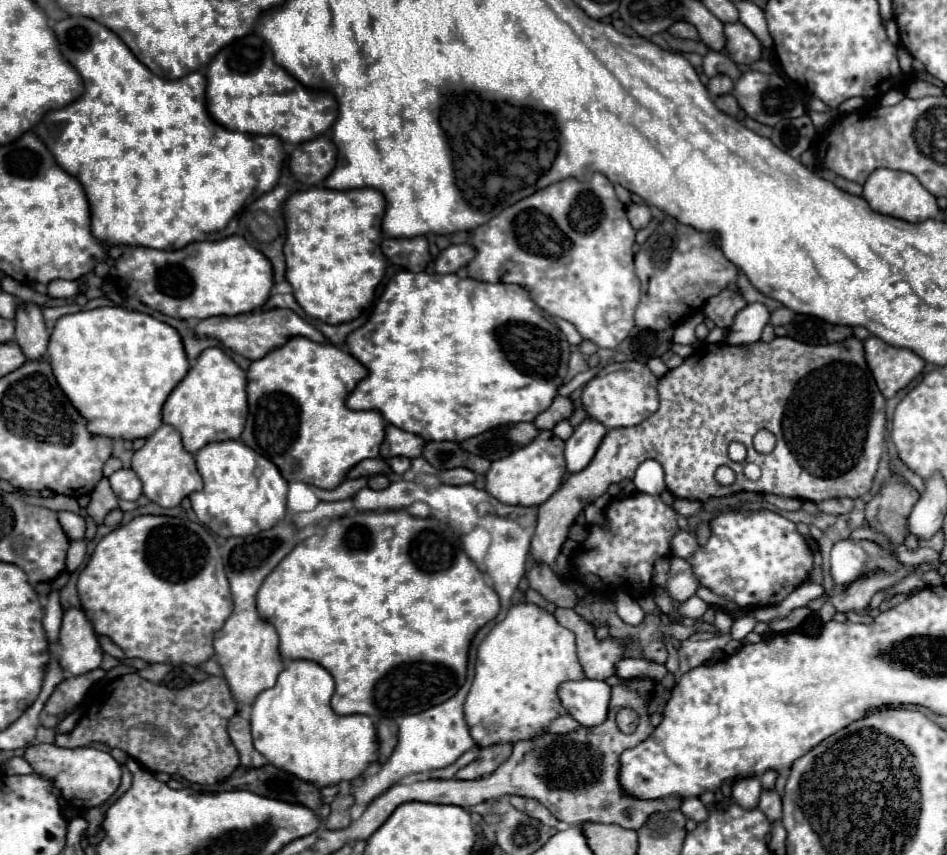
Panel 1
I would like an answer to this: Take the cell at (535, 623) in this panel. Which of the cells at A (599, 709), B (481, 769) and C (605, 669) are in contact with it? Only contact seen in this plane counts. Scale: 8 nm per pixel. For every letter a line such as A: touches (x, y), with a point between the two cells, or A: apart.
A: touches (559, 697)
B: touches (497, 743)
C: touches (574, 641)

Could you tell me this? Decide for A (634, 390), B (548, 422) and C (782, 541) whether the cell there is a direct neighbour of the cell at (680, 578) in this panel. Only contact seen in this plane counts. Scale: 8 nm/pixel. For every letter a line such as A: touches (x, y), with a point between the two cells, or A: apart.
A: apart
B: apart
C: touches (694, 572)

